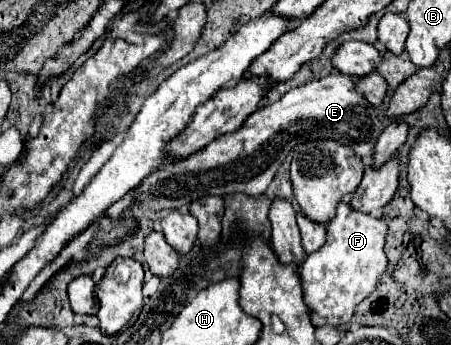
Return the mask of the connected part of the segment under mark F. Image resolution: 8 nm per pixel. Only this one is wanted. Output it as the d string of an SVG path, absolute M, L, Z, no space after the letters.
M339 203L335 217L327 225L327 243L323 225L301 217L301 213L297 213L297 225L301 231L301 245L307 255L311 253L301 265L301 279L305 289L305 303L311 307L313 319L317 319L315 327L339 327L349 323L355 307L371 295L381 279L381 273L387 269L383 251L387 233L385 221L361 211L353 211L349 205Z

